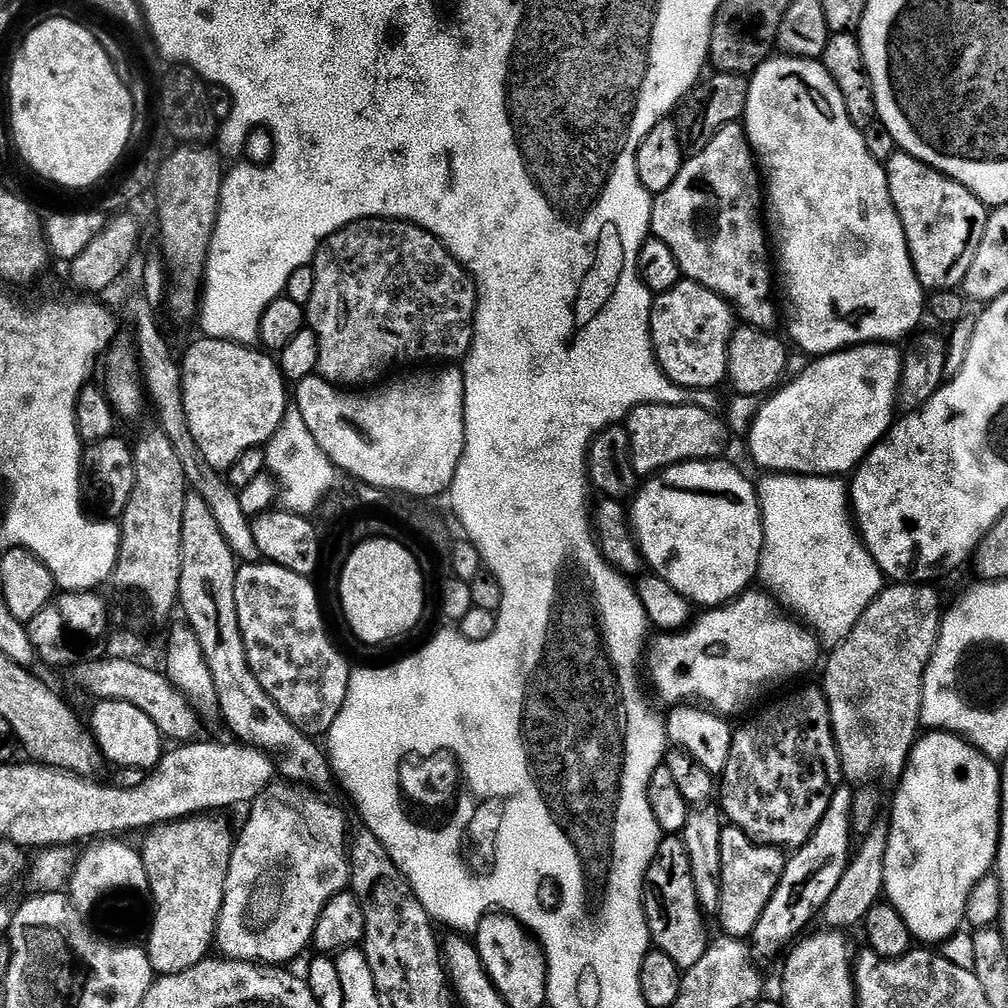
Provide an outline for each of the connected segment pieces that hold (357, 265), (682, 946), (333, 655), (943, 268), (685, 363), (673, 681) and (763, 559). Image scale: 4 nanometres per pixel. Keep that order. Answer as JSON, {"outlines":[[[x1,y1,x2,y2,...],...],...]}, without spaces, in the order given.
{"outlines":[[[369,218,355,220,342,230,335,232,330,238,320,243,311,265,314,270,314,294,310,294,310,302,306,305,306,324,314,330,318,338,320,353,316,372,323,380,337,386,368,386,383,374,387,368,395,364,404,364,407,360,444,360,440,362,460,362,472,350,472,322,476,315,476,297,478,289,470,279,464,266,448,253,446,246,434,234,416,224,407,224,404,220,381,220]],[[665,835,650,862,644,879,644,916,648,919,651,943,659,951,670,954,681,970,692,968,694,962,706,954,710,943,708,928,704,925,706,912,700,908,691,859,679,835]],[[241,563,236,570,234,602,238,610,240,636,244,639,244,652,262,690,266,690,270,699,295,722,301,732,312,738,320,738,330,730,330,726,334,726,334,718,338,718,346,702,350,667,344,661,343,654,332,645,324,629,320,600,312,583,309,577,294,574,277,564]],[[897,151,894,153,888,161,886,161,886,171,888,174,888,189,890,190,890,198,892,204,896,208,898,218,902,222,904,227,904,233,906,234,906,242,908,243,908,253,912,255,912,265,916,271,916,276,919,278,921,284,928,290,956,290,964,283,964,279,968,276,970,266,974,262,974,258,978,254,978,246,982,246,982,234,986,230,986,222,988,221,989,209,986,205,979,200,975,194,968,188,962,187,957,180,952,180,948,176,943,176,939,170,930,167,929,164,924,164,918,158,914,158,909,152]],[[681,278,670,289,657,295,652,302,652,350,655,363,669,376,678,388,716,388,728,378,728,343,738,327,738,316,731,304,722,299,714,290,702,286,698,282]],[[749,590,731,604,705,611,705,616,697,615,687,628,665,632,651,641,646,672,652,675,662,703,679,706,699,701,711,711,733,718,746,711,768,684,804,676,821,663,821,641,795,619,780,616,781,605,767,591,756,591]],[[768,474,763,478,765,480,758,484,760,520,764,523,764,553,760,556,759,579,764,579,763,587,789,613,797,612,792,614,799,617,825,645,840,644,854,630,858,618,862,618,886,584,877,557,868,553,858,535,850,511,849,485,834,476]]]}

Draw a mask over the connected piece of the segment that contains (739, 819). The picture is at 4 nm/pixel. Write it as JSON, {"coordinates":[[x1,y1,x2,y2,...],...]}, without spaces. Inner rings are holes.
{"coordinates":[[823,687,800,688,797,692,792,692,788,700,780,700,777,704,772,704,769,708,764,708,757,714,753,720,745,722,741,728,737,727,732,733,732,745,730,746,730,758,726,762,722,779,718,784,718,802,726,817,729,825,738,827,753,840,755,844,767,844,770,848,779,848,781,850,795,850,800,848,818,830,826,810,830,810,830,802,834,798,836,789,841,787,842,773,840,771,840,751,836,745,836,736,832,733,832,720,830,710,828,709,828,699,824,697]]}

